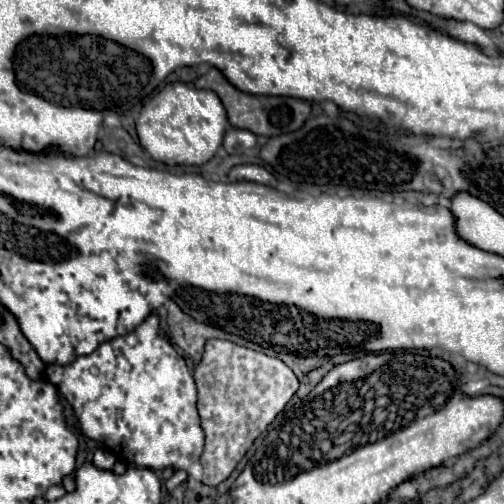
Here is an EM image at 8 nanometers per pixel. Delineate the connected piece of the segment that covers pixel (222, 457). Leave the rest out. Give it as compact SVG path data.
M228 340L206 342L204 356L194 368L194 380L198 386L202 430L206 432L206 444L200 456L204 466L202 482L218 486L234 472L254 440L284 410L298 390L298 380L280 358L272 358L262 350L256 351Z

